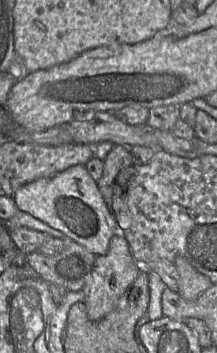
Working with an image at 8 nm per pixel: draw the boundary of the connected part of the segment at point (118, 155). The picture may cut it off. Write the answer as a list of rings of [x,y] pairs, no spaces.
[[[115,144],[104,159],[103,174],[97,185],[112,214],[113,191],[116,178],[123,169],[131,165],[133,165],[131,151],[127,146],[121,144]]]

